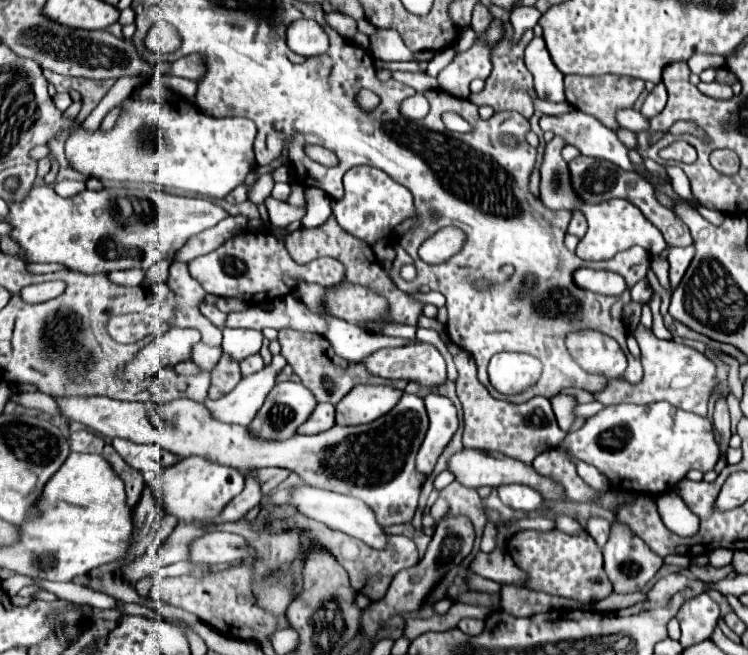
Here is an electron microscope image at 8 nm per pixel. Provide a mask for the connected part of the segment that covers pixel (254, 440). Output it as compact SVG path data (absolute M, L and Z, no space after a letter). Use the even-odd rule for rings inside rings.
M402 394L398 404L380 420L362 426L334 426L324 434L292 436L288 440L266 440L250 432L246 426L222 424L212 420L204 404L176 398L164 404L156 402L122 402L104 396L56 398L62 414L82 422L100 436L126 438L142 444L158 444L178 458L204 456L208 460L248 472L262 466L286 468L300 476L304 484L354 496L366 502L382 526L408 524L414 518L418 496L426 474L416 470L416 454L428 430L424 400L414 394ZM152 414L164 418L162 426L152 426Z

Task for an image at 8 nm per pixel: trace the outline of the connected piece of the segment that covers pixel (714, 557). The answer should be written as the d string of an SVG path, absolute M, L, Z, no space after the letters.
M720 548L720 550L710 552L708 558L710 558L710 564L712 564L712 566L726 566L726 564L732 562L732 550Z

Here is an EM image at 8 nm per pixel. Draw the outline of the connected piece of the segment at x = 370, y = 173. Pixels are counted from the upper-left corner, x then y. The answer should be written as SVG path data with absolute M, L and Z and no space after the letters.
M356 166L344 174L344 198L332 200L332 214L336 222L352 236L364 242L386 238L394 226L414 214L414 198L410 190L394 182L386 172L370 166Z

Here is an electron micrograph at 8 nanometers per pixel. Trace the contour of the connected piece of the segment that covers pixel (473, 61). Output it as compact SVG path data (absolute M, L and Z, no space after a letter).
M478 38L470 50L456 52L456 58L438 74L438 88L452 96L468 98L470 82L474 78L486 80L490 72L492 72L490 48L480 44Z

